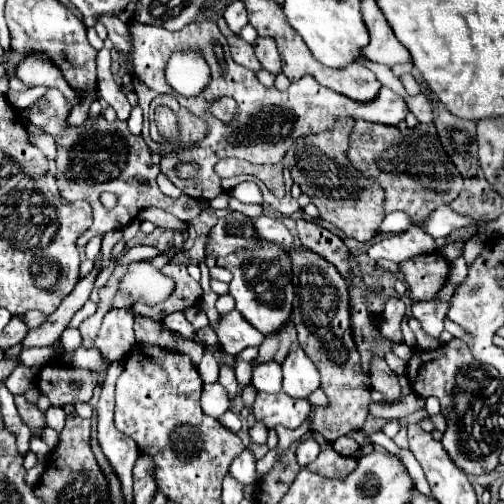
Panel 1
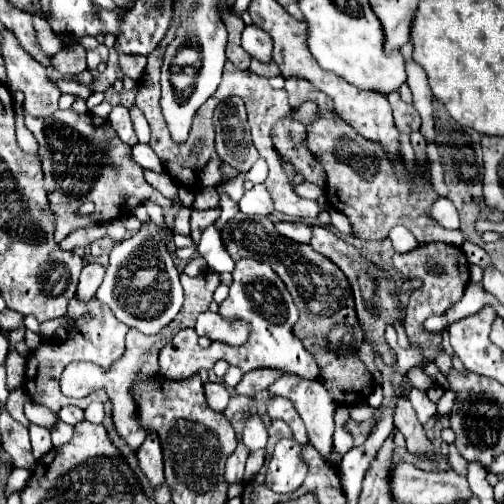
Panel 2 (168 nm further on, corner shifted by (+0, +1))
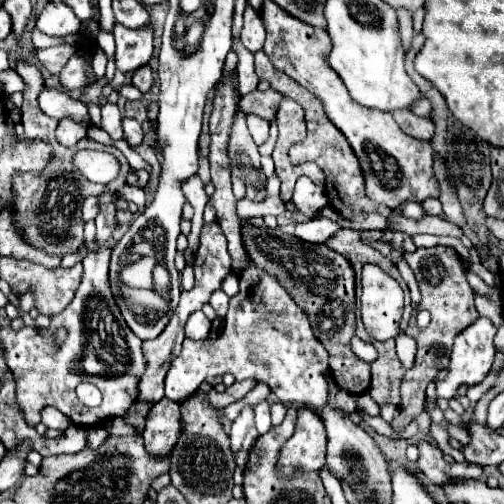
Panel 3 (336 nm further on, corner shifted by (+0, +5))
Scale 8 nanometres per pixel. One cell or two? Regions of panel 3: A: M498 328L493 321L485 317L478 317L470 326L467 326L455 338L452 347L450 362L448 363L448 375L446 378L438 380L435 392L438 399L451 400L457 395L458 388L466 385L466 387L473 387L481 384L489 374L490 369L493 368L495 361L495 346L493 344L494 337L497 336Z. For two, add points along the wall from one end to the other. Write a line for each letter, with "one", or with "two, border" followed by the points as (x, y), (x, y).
A: one

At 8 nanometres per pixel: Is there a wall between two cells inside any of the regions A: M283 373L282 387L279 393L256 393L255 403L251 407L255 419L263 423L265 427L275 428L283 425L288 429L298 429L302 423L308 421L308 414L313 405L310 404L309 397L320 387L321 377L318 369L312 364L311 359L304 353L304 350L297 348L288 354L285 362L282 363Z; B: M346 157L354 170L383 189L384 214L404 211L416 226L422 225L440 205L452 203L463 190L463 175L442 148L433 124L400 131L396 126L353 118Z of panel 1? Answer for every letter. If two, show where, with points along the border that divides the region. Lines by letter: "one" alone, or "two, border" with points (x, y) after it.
A: two, border (280, 390), (293, 398), (301, 398), (307, 402)
B: one

